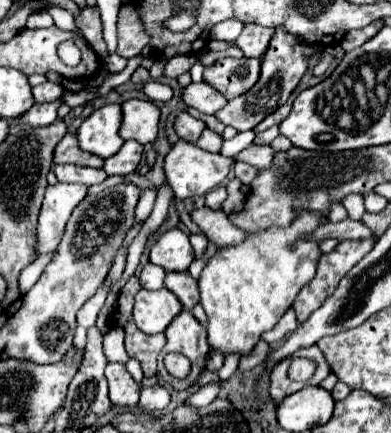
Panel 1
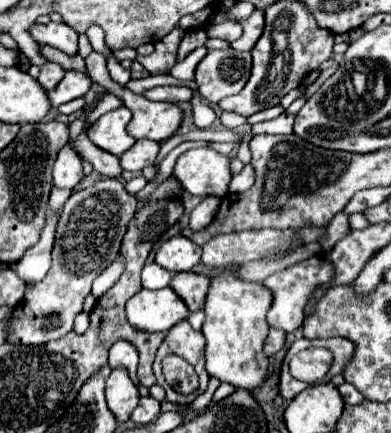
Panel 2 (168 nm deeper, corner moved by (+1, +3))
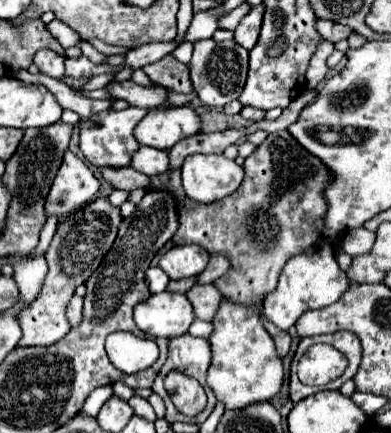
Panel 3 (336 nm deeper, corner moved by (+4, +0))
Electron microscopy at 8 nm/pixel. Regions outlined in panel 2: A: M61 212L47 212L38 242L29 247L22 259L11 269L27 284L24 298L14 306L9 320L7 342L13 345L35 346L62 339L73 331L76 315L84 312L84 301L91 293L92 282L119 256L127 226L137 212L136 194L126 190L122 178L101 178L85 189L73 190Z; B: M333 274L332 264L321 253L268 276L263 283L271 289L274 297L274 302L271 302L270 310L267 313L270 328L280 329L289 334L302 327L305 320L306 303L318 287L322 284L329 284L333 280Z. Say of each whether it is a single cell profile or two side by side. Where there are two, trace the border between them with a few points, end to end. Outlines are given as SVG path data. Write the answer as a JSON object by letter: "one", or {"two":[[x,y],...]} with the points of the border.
{"A":{"two":[[59,213],[50,253],[49,269],[39,280],[27,284]]},"B":"one"}

